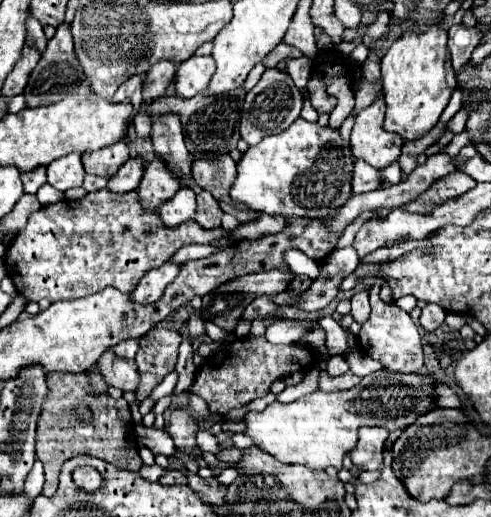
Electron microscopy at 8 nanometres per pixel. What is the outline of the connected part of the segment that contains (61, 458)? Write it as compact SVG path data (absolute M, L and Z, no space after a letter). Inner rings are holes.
M51 372L47 374L47 384L49 384L49 396L43 404L43 412L37 424L37 460L41 460L45 466L45 488L43 488L45 496L55 494L57 476L61 472L63 462L79 454L91 454L119 468L139 472L143 462L139 458L139 446L137 446L137 436L133 432L129 404L123 398L115 400L109 394L91 396L87 378L83 378L83 374ZM81 402L87 402L87 406L91 408L93 412L91 422L77 422L73 418L67 418L71 416L71 410Z

